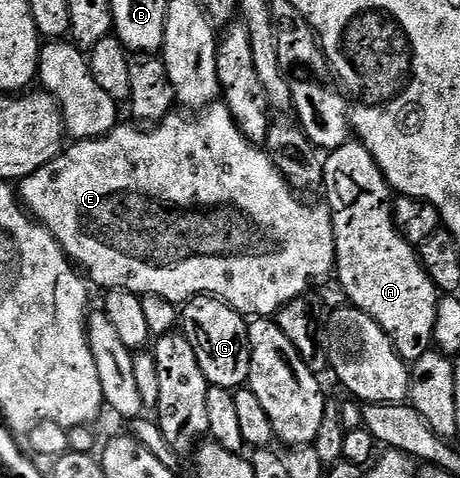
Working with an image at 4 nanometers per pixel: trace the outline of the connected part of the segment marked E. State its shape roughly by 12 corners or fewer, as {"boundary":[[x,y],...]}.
{"boundary":[[225,102],[75,141],[23,207],[110,292],[270,318],[335,269]]}

